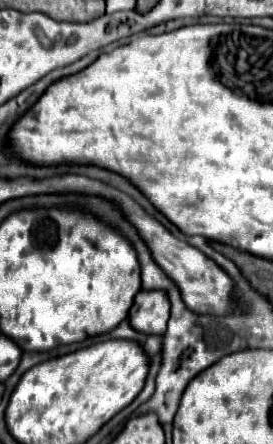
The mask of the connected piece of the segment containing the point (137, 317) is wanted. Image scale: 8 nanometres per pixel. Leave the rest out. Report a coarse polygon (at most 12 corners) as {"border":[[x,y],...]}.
{"border":[[139,291],[129,311],[133,329],[165,333],[167,291]]}

